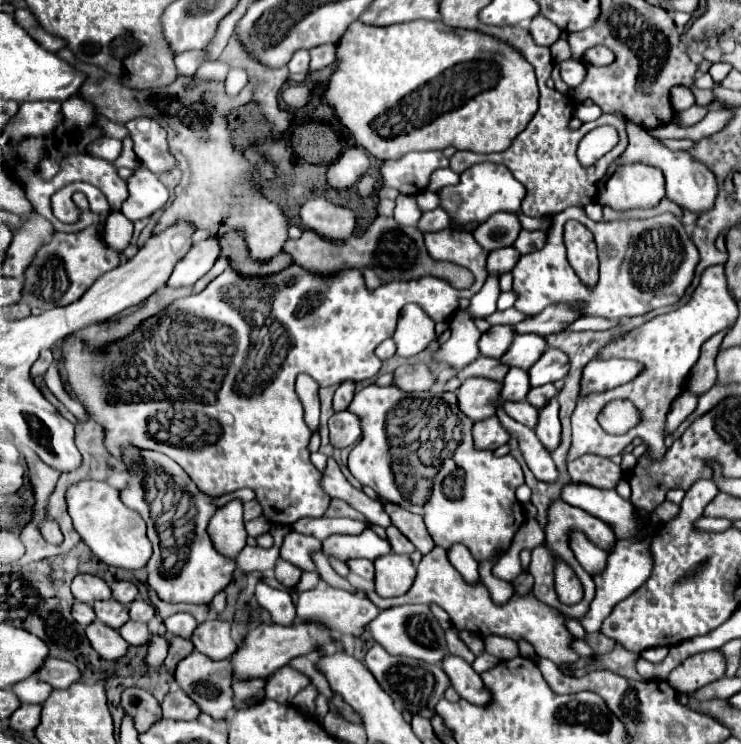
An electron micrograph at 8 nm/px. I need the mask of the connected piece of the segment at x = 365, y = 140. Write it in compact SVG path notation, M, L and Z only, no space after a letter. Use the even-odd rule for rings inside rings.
M415 20L415 22L407 22L407 24L393 24L393 26L369 26L363 22L353 22L353 24L349 24L345 34L337 42L335 62L337 62L337 68L331 74L329 84L323 90L321 98L333 108L335 116L351 132L355 142L379 160L395 160L413 150L443 150L447 146L455 146L457 150L481 152L481 154L501 152L511 146L513 138L525 130L527 122L537 112L537 100L539 100L537 78L535 78L531 64L527 64L527 60L523 60L523 56L519 56L519 52L515 52L513 48L507 48L507 44L503 44L491 36L483 36L473 30L453 30L453 28L445 26L443 22L425 22L425 20L417 22ZM407 144L423 144L423 146L407 150Z

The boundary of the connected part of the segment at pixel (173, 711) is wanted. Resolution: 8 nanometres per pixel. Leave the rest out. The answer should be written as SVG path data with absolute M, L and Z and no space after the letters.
M169 692L161 704L165 720L195 720L199 716L199 708L193 700L183 692Z

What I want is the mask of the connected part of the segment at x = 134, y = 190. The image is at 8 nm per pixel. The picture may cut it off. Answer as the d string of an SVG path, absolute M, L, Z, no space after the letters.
M145 166L133 170L131 178L127 180L127 190L129 190L129 198L123 202L121 212L129 220L147 218L169 200L167 188Z

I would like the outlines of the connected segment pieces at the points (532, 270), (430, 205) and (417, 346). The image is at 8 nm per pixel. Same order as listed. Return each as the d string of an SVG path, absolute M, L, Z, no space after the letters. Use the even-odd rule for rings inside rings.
M567 208L553 218L547 230L547 242L539 252L521 256L513 268L513 292L517 294L515 310L525 316L537 316L547 306L565 304L579 310L583 316L601 316L619 320L625 316L645 314L649 310L679 302L683 292L693 280L699 252L691 242L691 236L683 228L681 220L671 212L645 218L645 220L611 220L593 222L579 208ZM567 220L577 220L591 230L599 250L599 284L587 290L575 274L566 257L563 241L563 226ZM663 242L663 258L661 258ZM663 260L663 262L661 262ZM551 264L551 272L547 268Z
M423 190L423 192L419 192L419 194L415 196L415 200L417 200L417 206L419 206L421 212L435 210L435 208L439 206L439 198L437 198L437 194L431 192L431 190Z
M407 304L401 310L397 330L393 334L396 354L411 357L427 348L427 344L435 338L435 322L423 312L417 304Z

